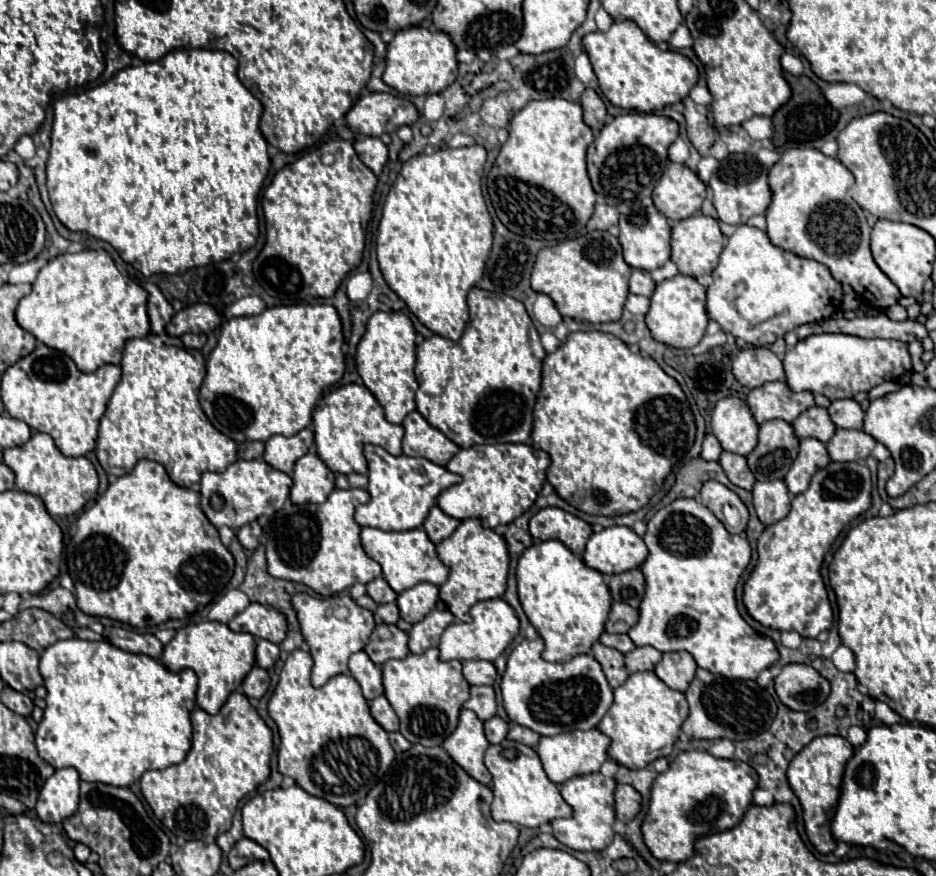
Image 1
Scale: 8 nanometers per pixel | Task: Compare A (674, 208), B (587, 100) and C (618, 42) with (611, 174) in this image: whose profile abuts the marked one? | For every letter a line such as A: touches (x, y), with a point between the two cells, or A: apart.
A: touches (658, 178)
B: touches (601, 127)
C: touches (644, 112)

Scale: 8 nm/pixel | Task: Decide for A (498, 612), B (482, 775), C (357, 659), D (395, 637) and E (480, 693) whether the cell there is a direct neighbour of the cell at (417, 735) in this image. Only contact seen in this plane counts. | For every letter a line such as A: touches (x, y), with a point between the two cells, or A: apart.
A: touches (446, 660)
B: touches (453, 729)
C: touches (381, 679)
D: touches (395, 659)
E: touches (468, 698)

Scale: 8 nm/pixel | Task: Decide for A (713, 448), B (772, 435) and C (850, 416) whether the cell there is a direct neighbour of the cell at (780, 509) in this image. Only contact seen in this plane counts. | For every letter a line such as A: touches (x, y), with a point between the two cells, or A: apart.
A: apart
B: touches (769, 480)
C: apart

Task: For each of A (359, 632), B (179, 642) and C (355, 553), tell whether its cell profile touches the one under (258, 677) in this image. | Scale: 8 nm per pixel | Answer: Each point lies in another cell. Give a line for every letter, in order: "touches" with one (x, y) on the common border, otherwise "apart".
A: apart
B: touches (245, 677)
C: apart

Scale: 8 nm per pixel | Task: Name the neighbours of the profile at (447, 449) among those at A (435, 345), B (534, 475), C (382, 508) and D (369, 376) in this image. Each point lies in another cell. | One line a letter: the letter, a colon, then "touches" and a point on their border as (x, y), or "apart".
A: touches (437, 429)
B: touches (452, 456)
C: touches (424, 458)
D: touches (407, 414)

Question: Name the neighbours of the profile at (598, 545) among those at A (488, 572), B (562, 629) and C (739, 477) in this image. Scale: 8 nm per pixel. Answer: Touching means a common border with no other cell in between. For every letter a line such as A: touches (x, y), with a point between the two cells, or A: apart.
A: apart
B: touches (592, 568)
C: apart

